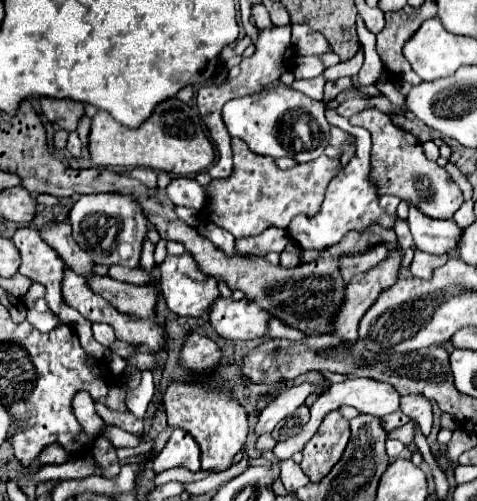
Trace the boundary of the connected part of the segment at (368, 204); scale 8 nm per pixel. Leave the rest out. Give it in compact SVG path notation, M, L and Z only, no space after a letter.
M327 110L327 120L330 125L339 126L357 138L357 152L349 160L349 164L339 172L339 176L335 176L329 182L319 214L317 216L297 216L291 220L287 232L303 250L307 248L325 250L337 244L349 230L365 230L371 224L394 228L396 222L396 218L387 216L387 213L380 207L377 190L371 182L371 164L369 164L371 162L371 134L365 128L353 126L347 118L339 116L335 110Z

